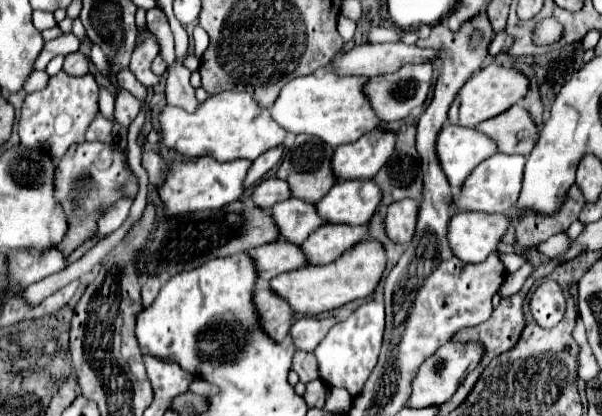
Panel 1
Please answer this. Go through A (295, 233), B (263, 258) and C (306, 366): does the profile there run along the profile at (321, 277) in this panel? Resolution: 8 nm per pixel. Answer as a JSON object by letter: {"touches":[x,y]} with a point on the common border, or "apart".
{"A":"apart","B":{"touches":[286,272]},"C":"apart"}

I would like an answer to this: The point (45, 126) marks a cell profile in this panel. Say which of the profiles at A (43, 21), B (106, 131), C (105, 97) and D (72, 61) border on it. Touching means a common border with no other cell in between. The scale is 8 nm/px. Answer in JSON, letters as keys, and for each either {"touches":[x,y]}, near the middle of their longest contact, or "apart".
{"A":"apart","B":{"touches":[88,124]},"C":{"touches":[98,98]},"D":{"touches":[73,74]}}

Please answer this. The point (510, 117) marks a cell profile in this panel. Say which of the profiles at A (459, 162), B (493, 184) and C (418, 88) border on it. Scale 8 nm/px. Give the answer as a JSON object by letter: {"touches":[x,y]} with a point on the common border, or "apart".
{"A":{"touches":[489,136]},"B":{"touches":[512,154]},"C":"apart"}

